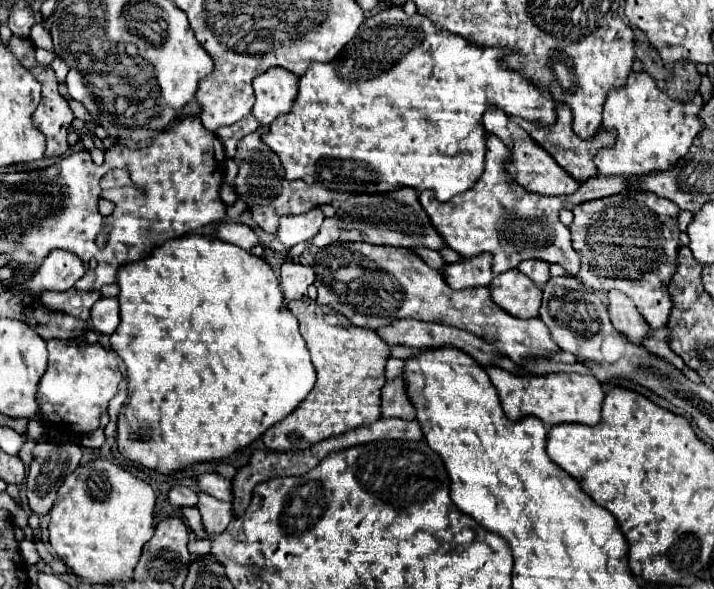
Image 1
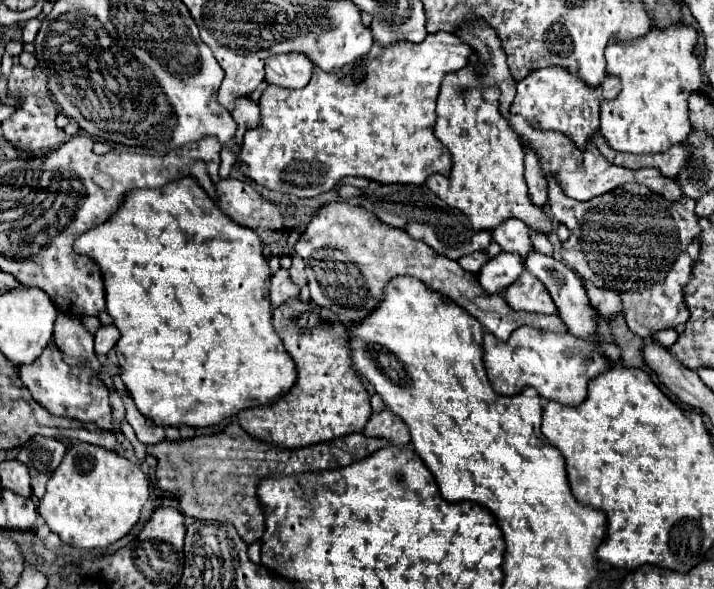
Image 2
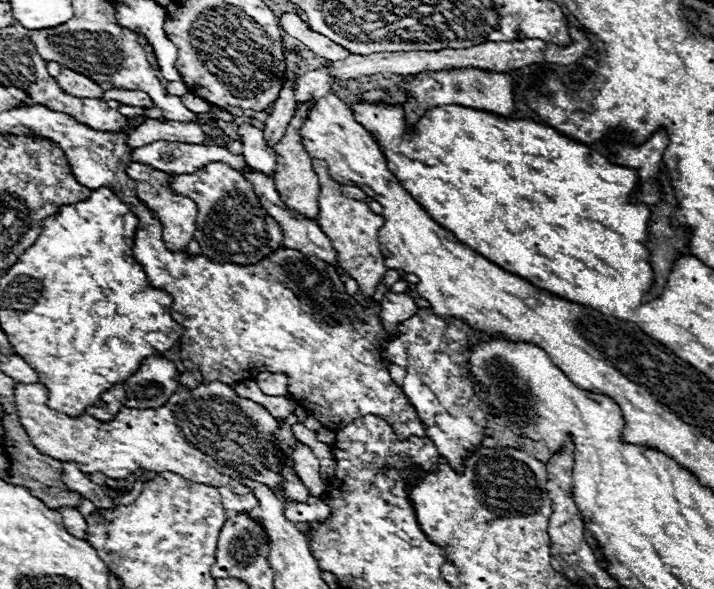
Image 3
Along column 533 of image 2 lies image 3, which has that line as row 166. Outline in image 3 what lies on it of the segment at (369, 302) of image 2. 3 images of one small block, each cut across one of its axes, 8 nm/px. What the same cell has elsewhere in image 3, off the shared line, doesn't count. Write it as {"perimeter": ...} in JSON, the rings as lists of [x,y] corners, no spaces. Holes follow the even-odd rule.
{"perimeter":[[[314,158],[312,166],[314,166],[314,172],[318,174],[318,180],[320,180],[320,198],[318,198],[320,216],[318,216],[318,226],[330,238],[330,244],[336,250],[338,262],[342,264],[346,274],[358,282],[360,292],[364,296],[372,296],[376,292],[378,282],[384,278],[384,274],[388,270],[386,264],[384,264],[384,256],[380,252],[380,242],[378,242],[378,230],[382,228],[384,218],[374,214],[368,208],[368,204],[364,204],[360,200],[346,198],[340,192],[340,184],[330,178],[328,166],[326,166],[324,160],[316,160]]]}

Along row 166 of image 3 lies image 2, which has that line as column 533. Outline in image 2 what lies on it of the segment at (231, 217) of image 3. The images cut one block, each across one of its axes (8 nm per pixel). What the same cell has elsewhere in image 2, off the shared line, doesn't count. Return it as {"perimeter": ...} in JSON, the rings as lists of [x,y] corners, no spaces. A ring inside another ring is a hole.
{"perimeter":[[[466,66],[444,78],[436,106],[436,138],[452,152],[450,176],[434,174],[428,188],[448,206],[468,216],[476,232],[492,232],[508,218],[522,220],[530,230],[550,234],[552,220],[544,208],[532,204],[524,180],[524,150],[510,124],[498,112],[500,90],[496,86],[482,88],[476,68]]]}

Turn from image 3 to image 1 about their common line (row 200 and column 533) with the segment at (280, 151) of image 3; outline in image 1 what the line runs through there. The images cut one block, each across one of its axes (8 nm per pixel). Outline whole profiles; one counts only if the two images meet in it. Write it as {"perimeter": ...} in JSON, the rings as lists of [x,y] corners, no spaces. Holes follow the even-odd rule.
{"perimeter":[[[508,270],[496,274],[490,282],[492,300],[508,314],[516,318],[536,318],[540,310],[542,290],[528,280],[520,270]]]}

